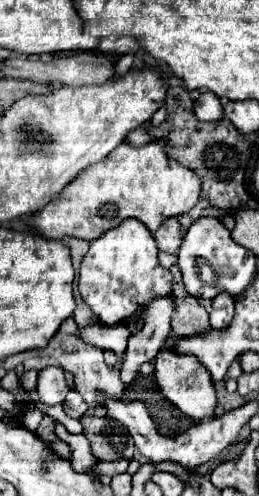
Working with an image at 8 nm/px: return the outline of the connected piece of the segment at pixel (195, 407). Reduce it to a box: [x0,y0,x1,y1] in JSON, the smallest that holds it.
[155,344,217,420]

